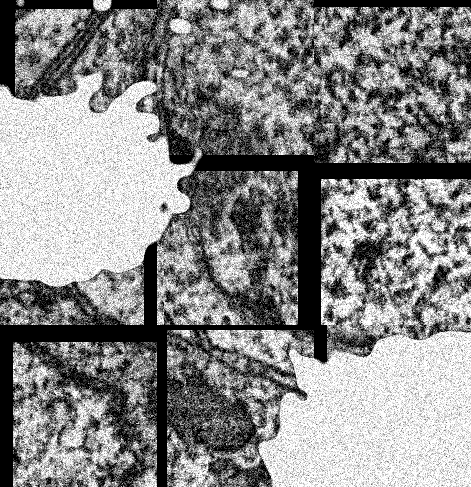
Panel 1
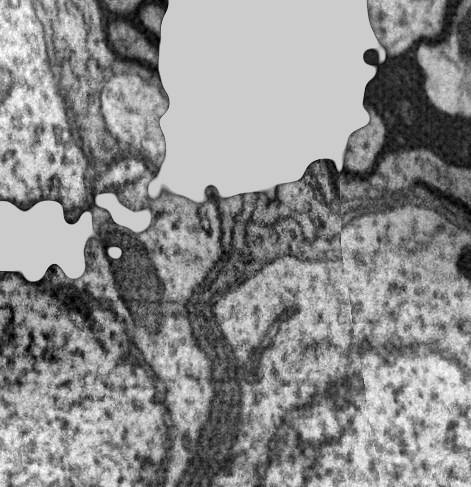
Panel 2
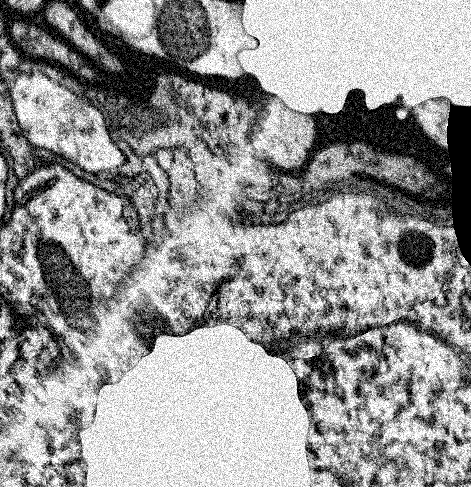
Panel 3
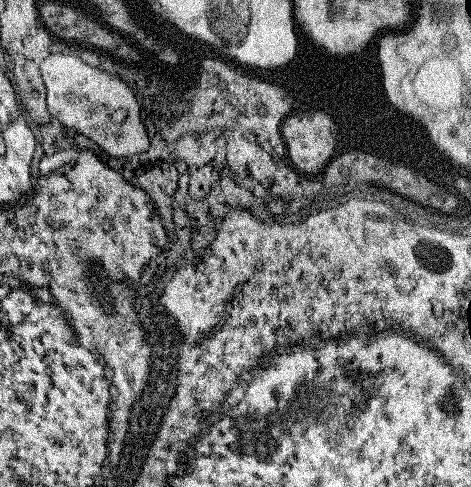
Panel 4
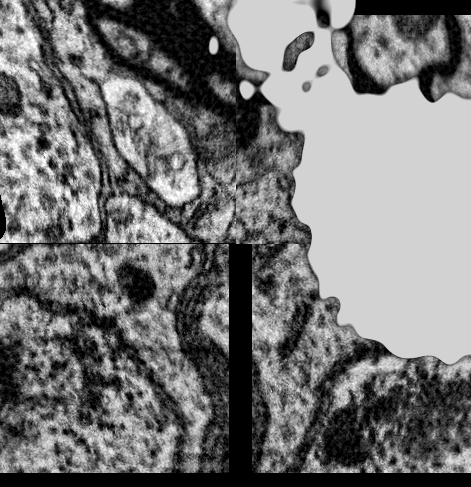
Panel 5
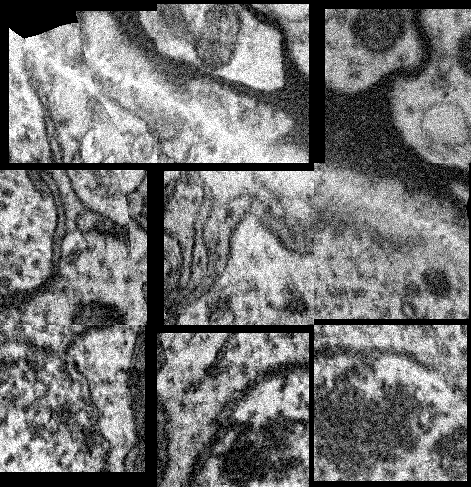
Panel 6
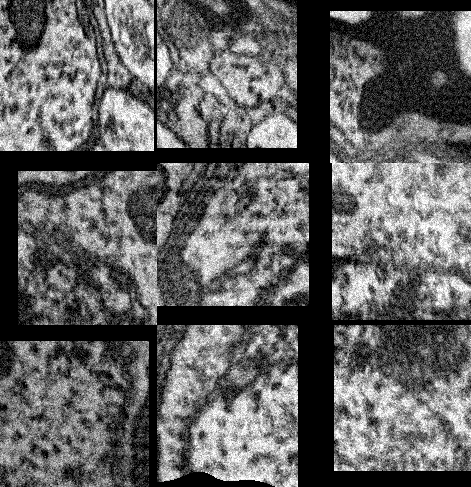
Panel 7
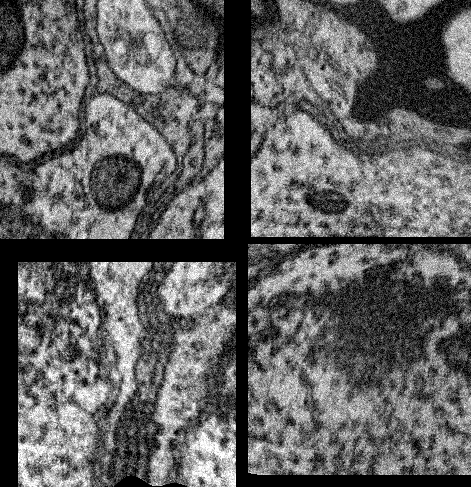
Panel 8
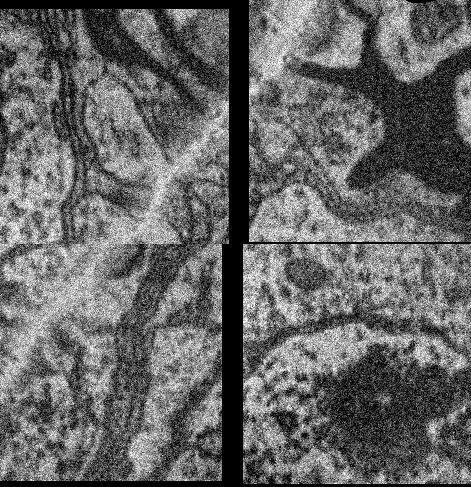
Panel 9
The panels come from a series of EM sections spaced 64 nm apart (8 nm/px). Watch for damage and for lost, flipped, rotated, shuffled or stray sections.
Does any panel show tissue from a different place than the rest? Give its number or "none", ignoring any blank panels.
1

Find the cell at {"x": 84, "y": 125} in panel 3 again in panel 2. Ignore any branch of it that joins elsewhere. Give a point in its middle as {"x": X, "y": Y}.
{"x": 137, "y": 114}

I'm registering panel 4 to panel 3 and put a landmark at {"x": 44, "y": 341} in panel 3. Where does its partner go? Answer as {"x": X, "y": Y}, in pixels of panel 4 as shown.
{"x": 62, "y": 321}

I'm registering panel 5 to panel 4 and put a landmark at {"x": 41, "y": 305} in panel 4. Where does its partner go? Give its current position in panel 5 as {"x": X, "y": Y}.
{"x": 109, "y": 331}

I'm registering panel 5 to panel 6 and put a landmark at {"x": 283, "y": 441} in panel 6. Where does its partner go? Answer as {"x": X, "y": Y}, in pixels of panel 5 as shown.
{"x": 366, "y": 424}

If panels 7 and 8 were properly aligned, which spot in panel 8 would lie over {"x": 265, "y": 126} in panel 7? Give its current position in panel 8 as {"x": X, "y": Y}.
{"x": 287, "y": 129}

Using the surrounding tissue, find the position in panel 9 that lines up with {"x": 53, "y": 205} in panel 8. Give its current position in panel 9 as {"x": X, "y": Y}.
{"x": 32, "y": 298}

